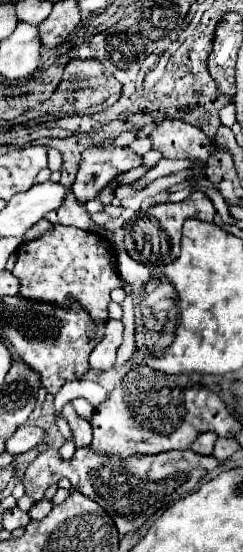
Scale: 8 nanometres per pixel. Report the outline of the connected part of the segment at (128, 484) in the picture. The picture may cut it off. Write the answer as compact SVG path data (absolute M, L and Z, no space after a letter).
M84 447L76 449L70 461L62 461L58 451L48 449L28 465L24 473L24 487L26 495L30 495L34 501L42 501L50 485L56 485L62 477L68 477L74 489L100 503L108 511L108 515L116 521L118 533L124 535L138 531L142 523L158 509L166 507L172 501L178 501L180 497L186 497L200 483L200 479L216 467L218 459L214 459L212 455L198 455L192 449L166 451L138 459L110 459L94 453L90 447Z

